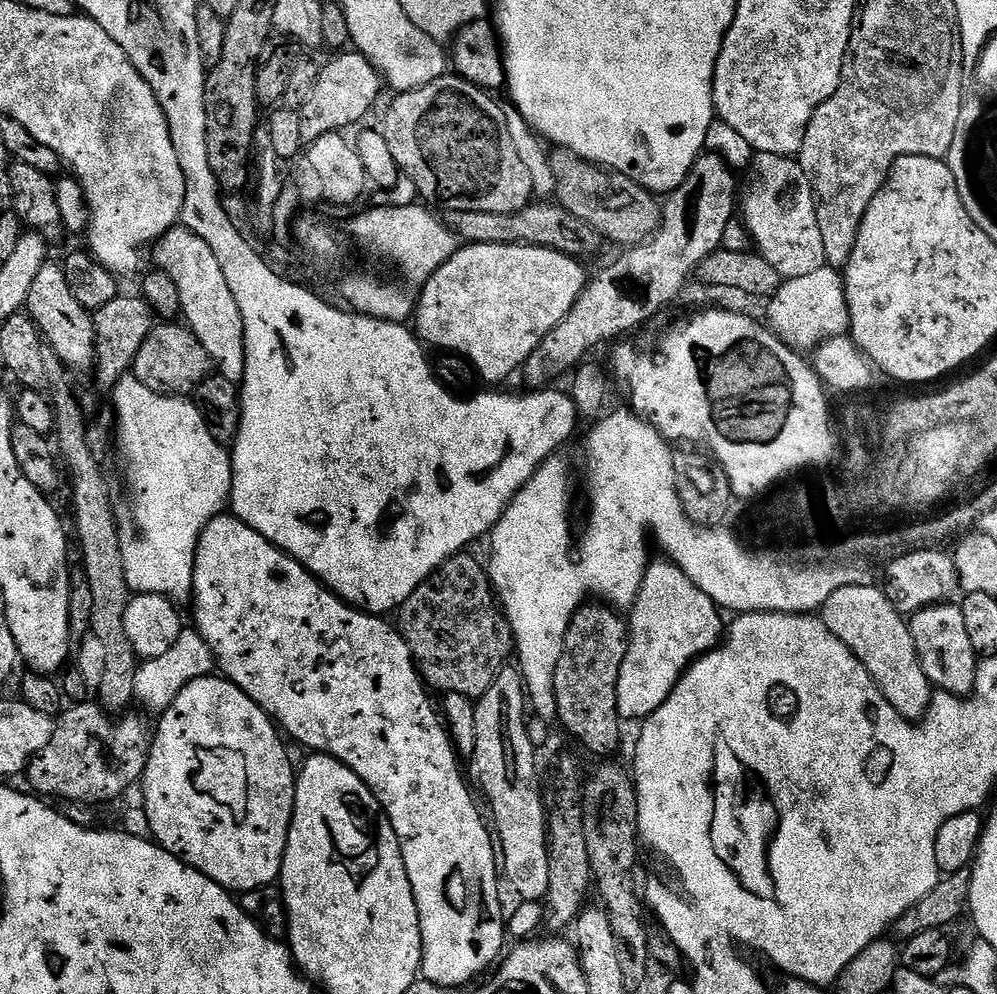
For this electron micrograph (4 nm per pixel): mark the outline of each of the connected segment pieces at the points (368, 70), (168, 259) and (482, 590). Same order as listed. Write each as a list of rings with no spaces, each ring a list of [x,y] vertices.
[[[344,50],[327,65],[321,67],[318,82],[314,82],[314,90],[310,90],[310,98],[300,107],[302,122],[302,138],[305,145],[310,145],[318,138],[331,132],[348,130],[351,124],[356,124],[376,104],[380,96],[382,81],[380,72],[362,53],[355,50]]]
[[[177,226],[161,236],[151,252],[156,259],[155,267],[174,278],[178,286],[178,298],[182,298],[180,311],[183,319],[198,342],[202,342],[215,371],[239,385],[246,370],[246,338],[242,314],[238,310],[238,302],[234,302],[234,294],[230,294],[230,286],[222,275],[222,266],[218,266],[210,246],[206,246],[198,234]]]
[[[461,554],[452,556],[446,562],[442,562],[442,566],[438,566],[438,570],[434,570],[423,582],[418,586],[418,590],[414,590],[414,594],[410,594],[410,598],[406,598],[406,602],[400,605],[398,609],[398,617],[400,616],[400,624],[398,623],[398,631],[407,642],[408,648],[412,652],[412,659],[416,662],[416,667],[423,679],[426,681],[429,689],[437,688],[440,694],[453,692],[454,694],[462,694],[466,698],[470,698],[473,702],[480,699],[486,694],[486,690],[490,690],[490,686],[494,682],[494,678],[509,663],[508,655],[511,657],[514,652],[514,641],[512,638],[512,627],[507,616],[503,615],[498,607],[498,597],[492,587],[490,572],[487,567],[484,568],[469,554]]]

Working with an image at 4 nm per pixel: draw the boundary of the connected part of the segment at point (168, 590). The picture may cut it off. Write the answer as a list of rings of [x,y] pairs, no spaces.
[[[131,374],[117,382],[110,396],[116,407],[116,424],[120,427],[120,448],[128,463],[128,488],[132,491],[132,516],[137,528],[137,532],[123,533],[120,546],[128,589],[137,595],[152,593],[174,602],[187,601],[191,597],[194,562],[202,530],[229,507],[232,499],[229,449],[210,434],[204,416],[191,399],[164,396],[142,386]]]

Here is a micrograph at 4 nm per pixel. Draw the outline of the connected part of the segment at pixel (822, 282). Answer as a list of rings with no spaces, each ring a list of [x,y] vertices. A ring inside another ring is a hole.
[[[826,266],[822,270],[813,270],[803,278],[784,280],[767,304],[769,320],[767,323],[772,331],[785,344],[797,350],[815,349],[824,340],[844,336],[849,331],[844,278],[834,268]]]

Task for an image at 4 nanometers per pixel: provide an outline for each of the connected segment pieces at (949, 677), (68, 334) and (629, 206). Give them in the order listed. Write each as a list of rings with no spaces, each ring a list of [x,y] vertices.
[[[941,602],[918,610],[908,620],[908,629],[914,638],[922,670],[933,689],[959,696],[971,693],[973,685],[976,684],[978,654],[974,646],[970,646],[970,637],[966,633],[966,622],[962,618],[960,604]]]
[[[46,262],[34,277],[34,286],[30,286],[30,294],[28,295],[28,303],[26,311],[31,316],[36,327],[39,328],[43,339],[47,345],[55,350],[58,358],[63,362],[65,369],[76,372],[93,371],[94,365],[97,363],[96,358],[96,321],[93,313],[82,306],[82,302],[78,302],[78,298],[74,298],[74,290],[70,290],[70,282],[66,282],[66,274],[63,267],[59,263]]]
[[[571,154],[561,157],[561,160],[552,160],[552,173],[556,179],[555,199],[566,210],[570,210],[574,218],[582,218],[586,226],[595,230],[597,237],[604,239],[605,236],[612,244],[635,246],[649,240],[659,230],[661,201],[656,201],[649,189],[634,182],[631,175],[601,168]]]

